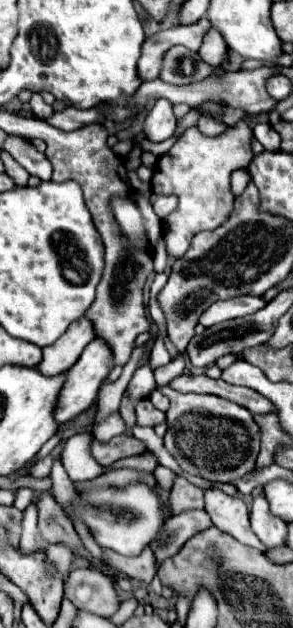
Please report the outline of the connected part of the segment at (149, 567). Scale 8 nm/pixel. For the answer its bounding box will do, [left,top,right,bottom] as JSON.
[103,548,157,584]

